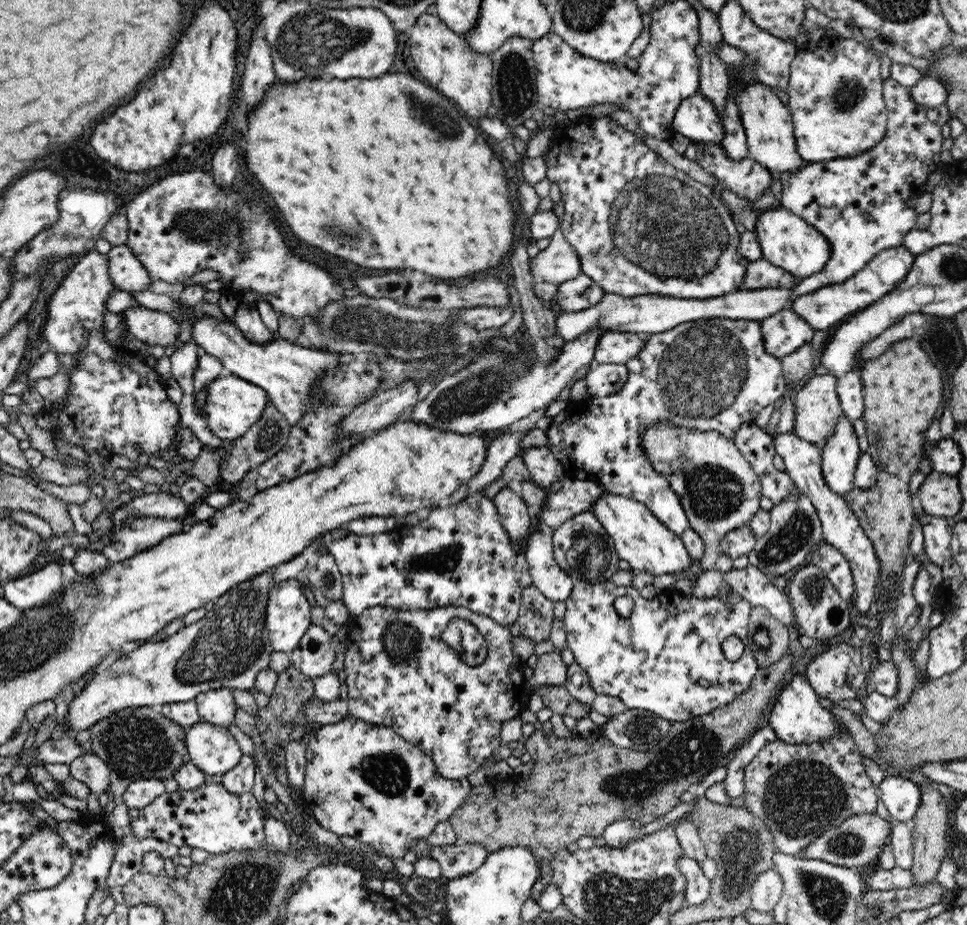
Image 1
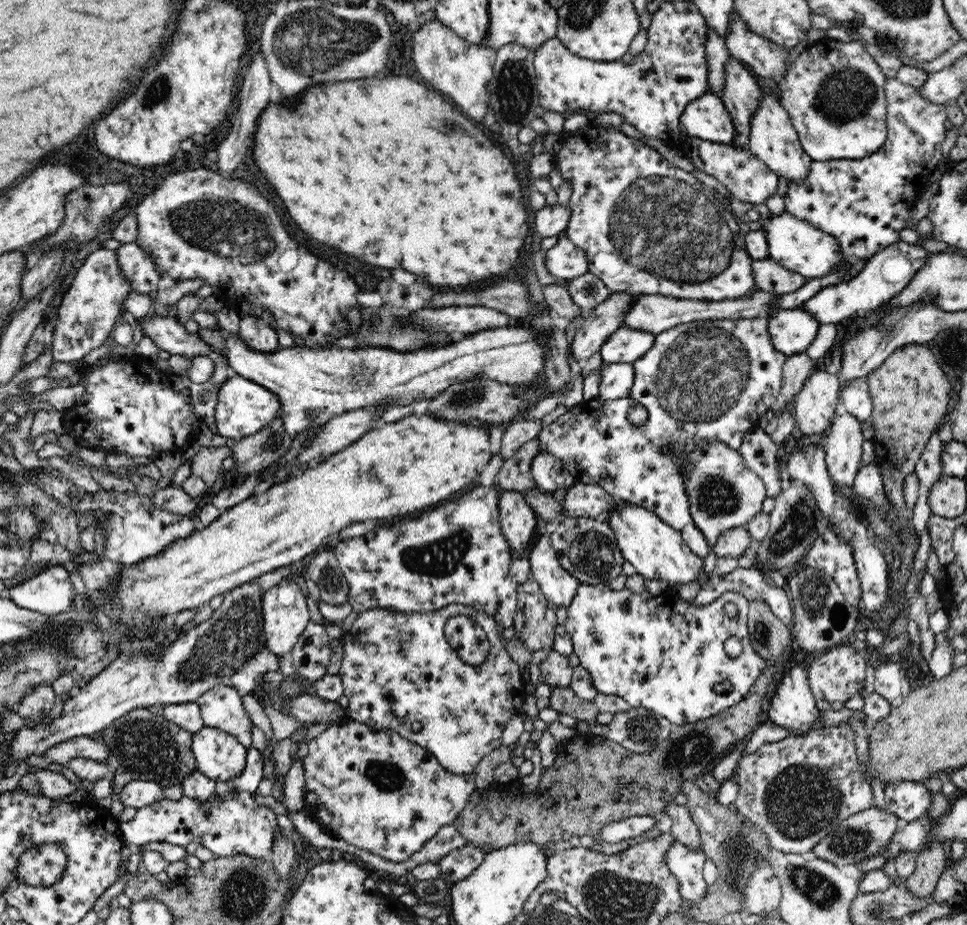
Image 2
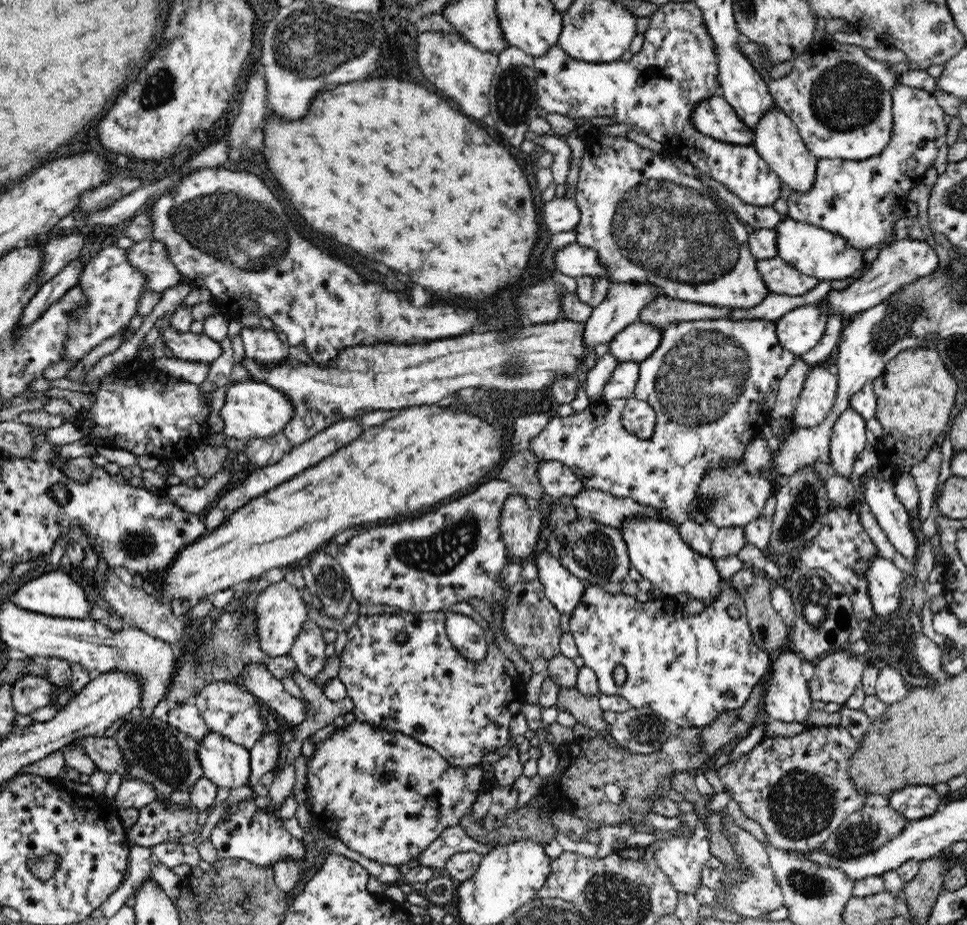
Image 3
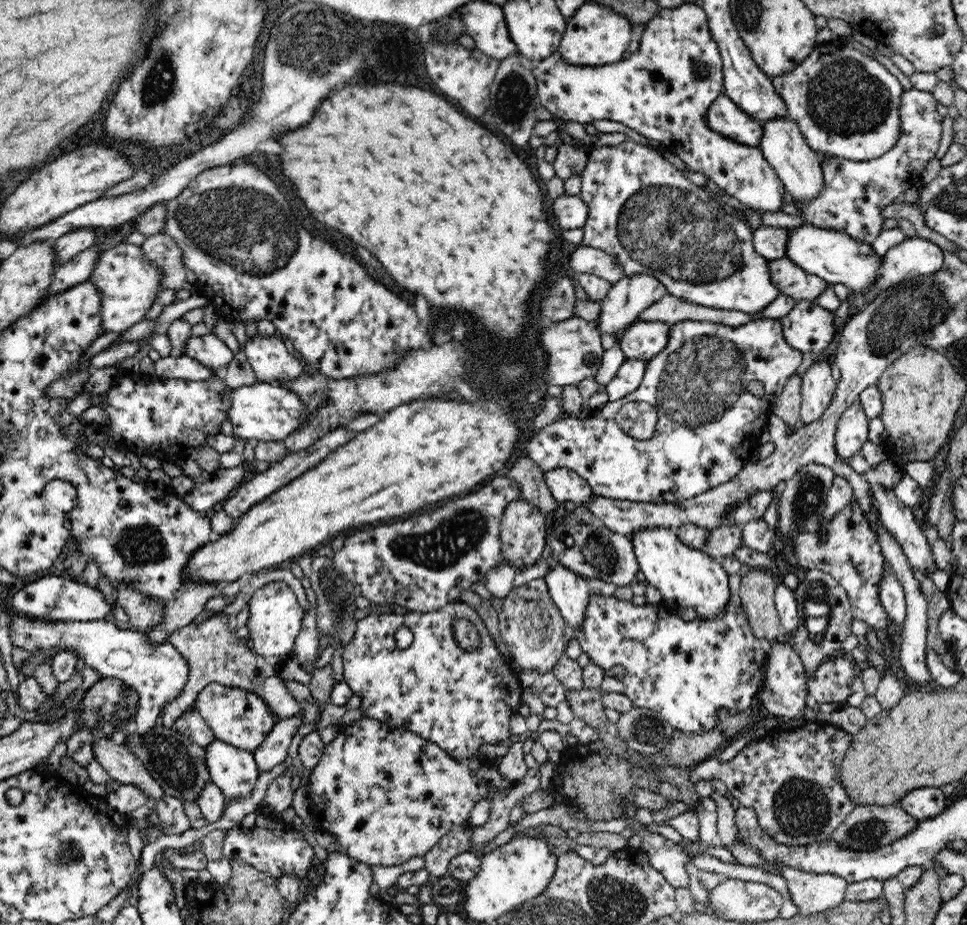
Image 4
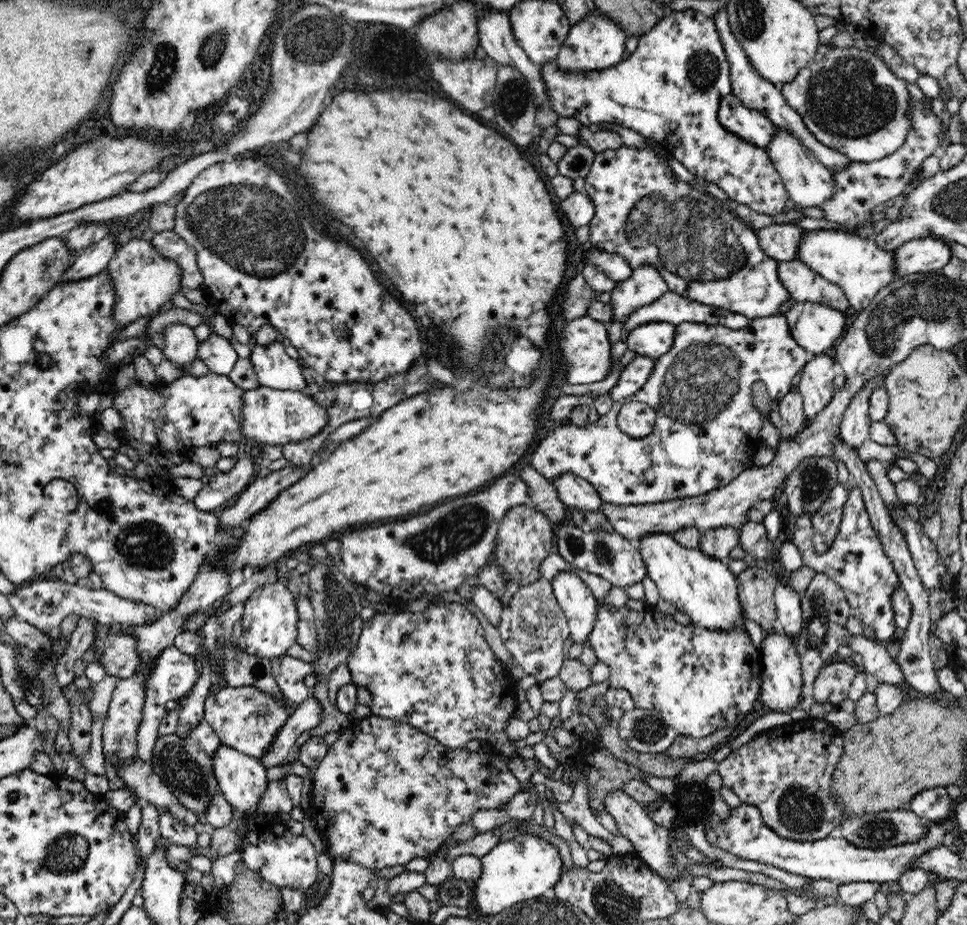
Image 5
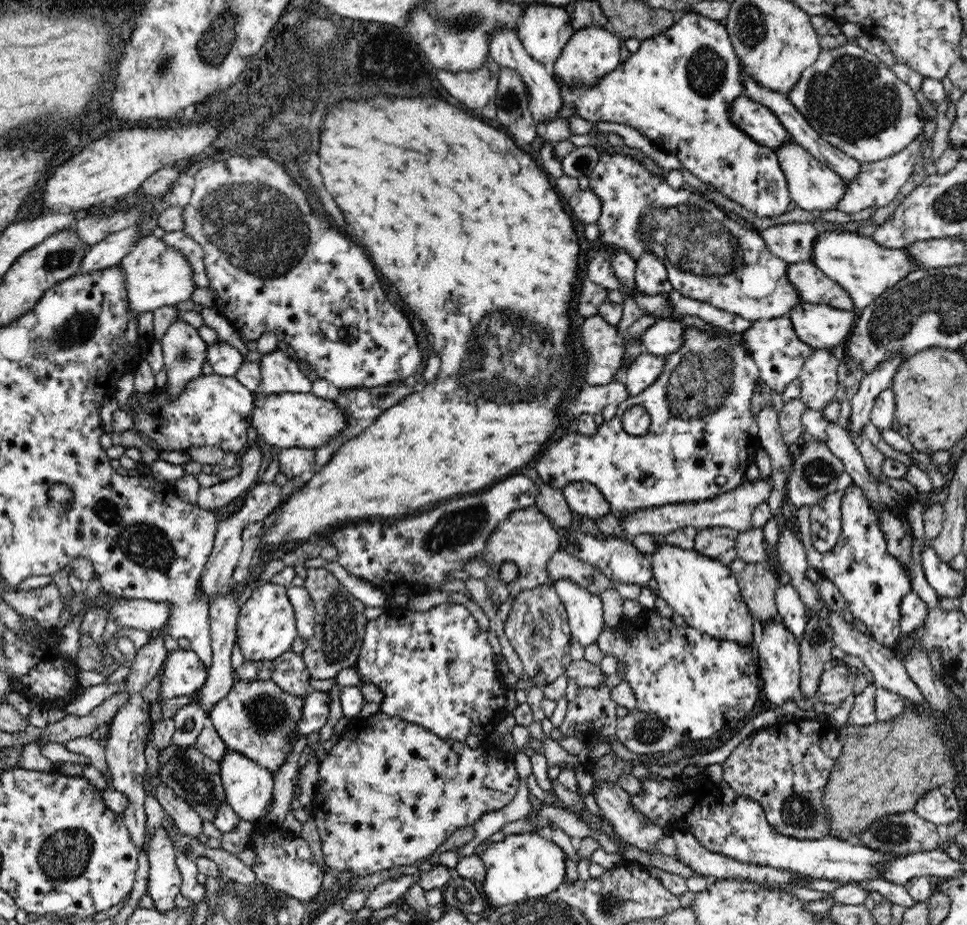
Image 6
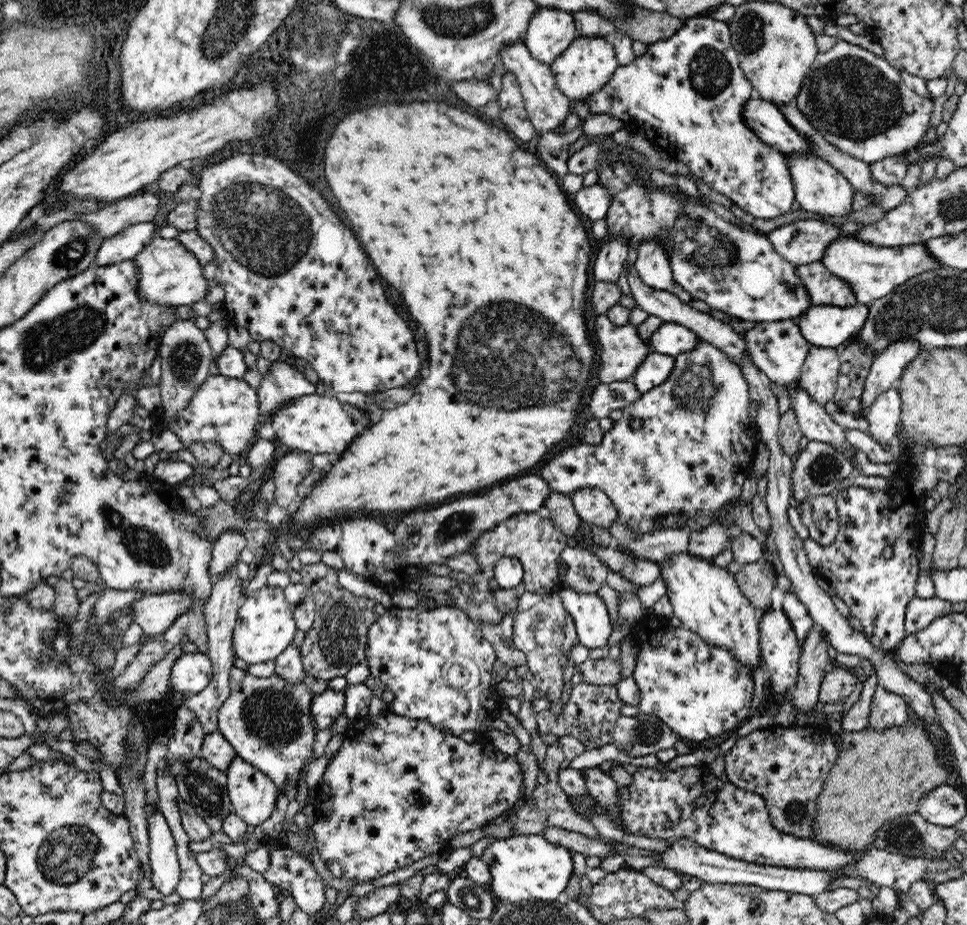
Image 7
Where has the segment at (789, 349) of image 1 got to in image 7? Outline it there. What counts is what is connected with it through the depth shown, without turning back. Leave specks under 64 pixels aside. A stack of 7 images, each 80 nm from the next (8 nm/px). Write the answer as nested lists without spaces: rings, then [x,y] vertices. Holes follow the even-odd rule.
[[[810,305],[796,323],[810,346],[841,349],[854,341],[868,314],[867,305],[851,307]]]

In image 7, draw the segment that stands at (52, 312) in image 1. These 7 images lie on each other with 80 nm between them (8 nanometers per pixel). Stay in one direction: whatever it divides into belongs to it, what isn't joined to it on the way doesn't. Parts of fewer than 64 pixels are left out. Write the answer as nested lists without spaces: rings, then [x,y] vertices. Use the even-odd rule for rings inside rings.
[[[152,236],[150,242],[136,253],[134,258],[130,258],[136,267],[136,295],[138,301],[148,301],[156,305],[166,304],[173,307],[180,304],[188,305],[199,300],[204,301],[204,296],[208,292],[208,285],[204,276],[203,268],[200,267],[198,259],[178,243],[176,239],[167,239]]]

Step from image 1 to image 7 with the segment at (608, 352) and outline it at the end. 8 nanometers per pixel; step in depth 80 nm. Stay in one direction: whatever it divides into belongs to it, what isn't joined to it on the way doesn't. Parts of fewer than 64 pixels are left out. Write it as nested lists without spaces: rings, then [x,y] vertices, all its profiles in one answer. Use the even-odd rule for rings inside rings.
[[[662,321],[662,324],[648,338],[651,352],[674,357],[684,350],[692,350],[696,346],[697,334],[685,326]]]

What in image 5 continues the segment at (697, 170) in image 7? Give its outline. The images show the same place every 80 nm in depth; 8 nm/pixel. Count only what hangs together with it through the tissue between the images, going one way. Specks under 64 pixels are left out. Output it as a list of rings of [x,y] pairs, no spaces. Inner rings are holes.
[[[692,8],[682,11],[666,10],[664,16],[638,40],[637,48],[628,60],[608,69],[568,73],[558,67],[557,60],[539,65],[538,71],[546,86],[546,103],[560,117],[575,118],[584,127],[611,122],[656,141],[663,150],[672,154],[673,158],[702,180],[703,184],[717,184],[731,200],[746,205],[757,213],[776,216],[784,212],[789,194],[766,148],[748,144],[722,128],[716,119],[720,98],[731,94],[732,87],[730,66],[712,17]]]

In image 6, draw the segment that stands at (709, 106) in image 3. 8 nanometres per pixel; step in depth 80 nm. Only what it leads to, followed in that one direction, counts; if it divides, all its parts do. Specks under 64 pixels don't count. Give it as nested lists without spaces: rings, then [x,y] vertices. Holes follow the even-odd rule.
[[[738,96],[730,102],[728,121],[760,146],[774,149],[793,140],[766,105],[754,102],[748,97]]]

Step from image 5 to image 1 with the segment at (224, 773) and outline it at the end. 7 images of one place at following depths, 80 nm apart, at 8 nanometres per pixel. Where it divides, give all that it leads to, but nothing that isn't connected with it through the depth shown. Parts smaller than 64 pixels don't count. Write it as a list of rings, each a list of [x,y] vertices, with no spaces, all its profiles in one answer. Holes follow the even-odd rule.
[[[196,722],[184,728],[189,759],[207,776],[224,774],[242,758],[242,750],[225,726]]]

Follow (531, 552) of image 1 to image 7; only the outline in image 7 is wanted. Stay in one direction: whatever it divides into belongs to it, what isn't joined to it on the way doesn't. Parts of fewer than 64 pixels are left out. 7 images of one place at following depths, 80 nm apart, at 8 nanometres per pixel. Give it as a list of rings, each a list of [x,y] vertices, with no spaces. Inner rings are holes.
[[[560,582],[556,591],[573,619],[578,642],[589,649],[606,646],[614,626],[608,619],[604,601],[597,594],[574,590],[566,582]]]

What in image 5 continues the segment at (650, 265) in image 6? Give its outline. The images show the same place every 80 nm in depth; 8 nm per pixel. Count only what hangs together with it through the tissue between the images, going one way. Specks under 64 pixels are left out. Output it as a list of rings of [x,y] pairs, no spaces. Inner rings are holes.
[[[642,265],[640,268],[632,271],[632,276],[616,283],[616,286],[610,291],[610,301],[608,307],[612,309],[612,320],[608,320],[609,324],[613,322],[625,322],[625,320],[634,314],[639,308],[656,302],[661,296],[669,291],[667,282],[660,276],[658,270],[654,267]]]

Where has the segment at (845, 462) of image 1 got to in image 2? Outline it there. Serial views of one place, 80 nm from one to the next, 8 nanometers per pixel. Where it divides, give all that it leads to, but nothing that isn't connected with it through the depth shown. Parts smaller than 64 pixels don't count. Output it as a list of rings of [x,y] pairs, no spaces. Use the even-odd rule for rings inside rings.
[[[840,410],[824,438],[828,475],[836,488],[853,488],[863,456],[861,422]]]

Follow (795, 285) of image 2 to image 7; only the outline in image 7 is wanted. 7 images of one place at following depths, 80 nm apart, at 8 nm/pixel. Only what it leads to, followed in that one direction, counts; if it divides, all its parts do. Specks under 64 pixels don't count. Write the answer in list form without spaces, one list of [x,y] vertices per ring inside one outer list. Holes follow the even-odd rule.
[[[820,261],[796,265],[795,269],[796,277],[804,285],[804,289],[808,291],[810,304],[844,308],[857,303],[850,285],[828,272]]]

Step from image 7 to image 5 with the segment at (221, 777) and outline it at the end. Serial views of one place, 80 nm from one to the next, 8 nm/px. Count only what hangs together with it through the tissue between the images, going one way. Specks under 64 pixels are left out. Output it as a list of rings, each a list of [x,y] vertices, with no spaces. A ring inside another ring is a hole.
[[[174,730],[172,734],[158,734],[152,748],[152,756],[152,770],[171,789],[181,804],[191,811],[204,813],[206,804],[212,800],[212,794],[219,790],[210,755],[200,750],[200,747],[188,738],[178,736],[177,730]]]

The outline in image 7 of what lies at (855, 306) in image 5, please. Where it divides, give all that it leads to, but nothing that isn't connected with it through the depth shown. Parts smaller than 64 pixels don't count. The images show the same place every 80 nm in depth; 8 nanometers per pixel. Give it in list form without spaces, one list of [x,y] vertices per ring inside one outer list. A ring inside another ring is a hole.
[[[843,235],[834,238],[826,248],[820,263],[828,272],[850,285],[856,297],[856,302],[869,305],[886,296],[896,286],[904,284],[908,278],[914,278],[920,272],[924,273],[934,268],[940,268],[940,263],[930,257],[922,243],[917,245],[897,246],[894,248],[878,247],[870,242],[864,242],[853,235]]]

